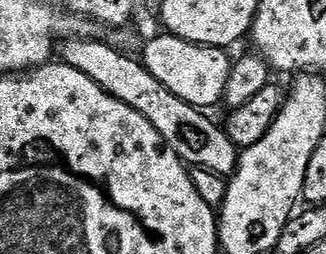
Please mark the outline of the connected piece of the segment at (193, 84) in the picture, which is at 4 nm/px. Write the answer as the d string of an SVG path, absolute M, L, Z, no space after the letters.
M167 31L161 32L161 37L156 37L148 46L144 49L144 54L142 54L142 60L145 68L148 69L150 75L154 75L154 79L158 79L158 83L162 83L162 87L166 87L166 91L174 91L174 95L178 95L178 99L182 99L186 103L190 103L195 107L195 109L203 109L205 111L211 110L211 105L220 105L224 99L224 92L226 87L230 83L230 77L232 75L232 67L234 64L233 58L228 58L229 55L225 50L216 49L212 45L199 45L198 43L190 43L186 39L178 39L173 33Z

